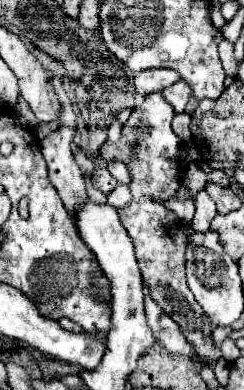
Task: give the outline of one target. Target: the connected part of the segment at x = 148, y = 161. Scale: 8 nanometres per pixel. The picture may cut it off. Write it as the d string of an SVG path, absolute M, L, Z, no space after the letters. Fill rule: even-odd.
M154 92L148 94L138 108L132 110L128 122L124 124L122 136L132 146L132 160L126 164L132 178L132 182L128 184L128 188L132 190L132 200L118 210L118 216L134 242L136 260L142 270L142 282L150 290L150 298L180 326L186 342L192 346L192 358L200 362L200 366L214 366L222 358L222 354L214 340L210 336L204 336L202 332L206 314L194 300L194 294L188 290L184 276L184 252L188 246L188 234L192 234L192 230L162 204L180 188L180 138L172 130L172 118L172 106L164 102L160 92Z

